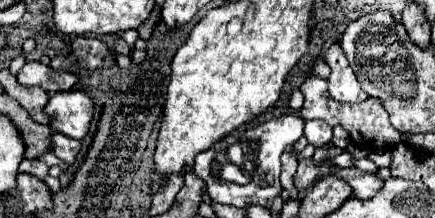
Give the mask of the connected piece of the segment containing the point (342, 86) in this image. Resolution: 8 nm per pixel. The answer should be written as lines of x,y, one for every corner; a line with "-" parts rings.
332,44
330,50
324,54
324,60
332,68
328,78
328,92
334,96
334,100
340,102
362,102
368,98
368,94
358,84
342,48
338,44

